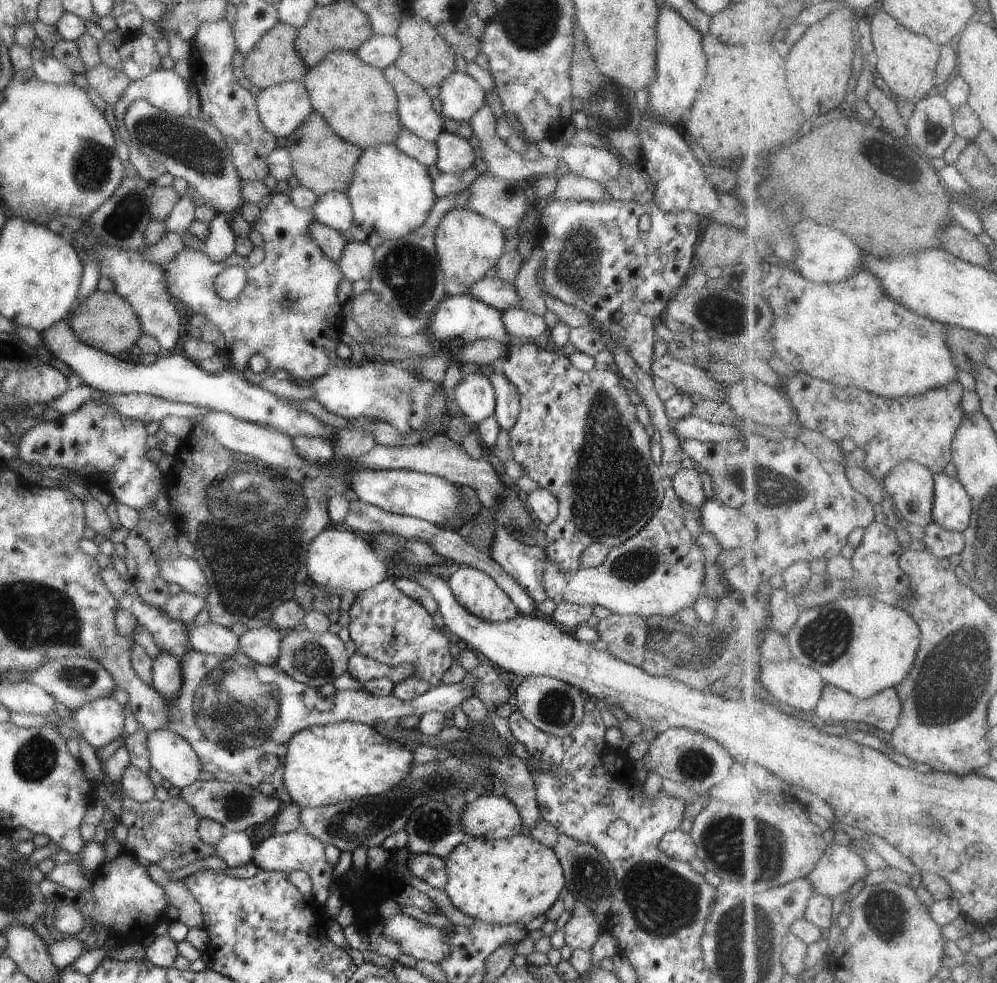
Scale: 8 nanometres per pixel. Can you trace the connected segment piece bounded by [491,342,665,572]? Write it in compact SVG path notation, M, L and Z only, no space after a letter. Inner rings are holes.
M535 342L523 343L520 346L508 344L502 358L498 358L491 365L494 368L493 372L503 374L510 382L513 382L520 394L520 414L516 419L514 428L509 432L509 444L512 447L513 460L522 467L523 471L521 473L528 474L534 482L538 482L539 487L551 492L559 502L556 520L544 528L544 536L546 536L545 554L548 562L552 562L554 566L560 566L560 570L564 570L564 572L580 570L580 556L592 543L600 541L603 545L608 545L612 548L619 546L620 543L628 540L631 536L638 534L638 531L642 530L650 522L650 519L654 516L664 498L665 490L662 486L664 471L661 466L652 460L651 437L636 418L636 407L630 402L627 389L620 384L622 382L620 373L613 369L613 367L608 368L600 365L597 365L588 372L581 371L570 364L568 356L562 352L547 352Z

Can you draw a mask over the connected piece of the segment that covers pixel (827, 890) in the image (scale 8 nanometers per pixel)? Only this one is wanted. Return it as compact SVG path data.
M835 842L828 847L826 856L810 877L818 894L836 898L852 890L852 886L864 880L870 872L872 870L860 852L856 852L852 846Z

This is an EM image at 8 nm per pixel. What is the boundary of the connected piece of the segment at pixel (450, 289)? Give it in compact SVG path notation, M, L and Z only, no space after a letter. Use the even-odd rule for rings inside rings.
M454 208L442 216L434 232L436 254L445 278L445 292L449 296L464 295L472 282L478 282L494 267L504 252L505 231L496 222L470 208Z

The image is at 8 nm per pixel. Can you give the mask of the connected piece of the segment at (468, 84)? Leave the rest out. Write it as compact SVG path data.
M456 70L441 82L439 99L446 118L468 122L484 106L485 92L472 76Z

